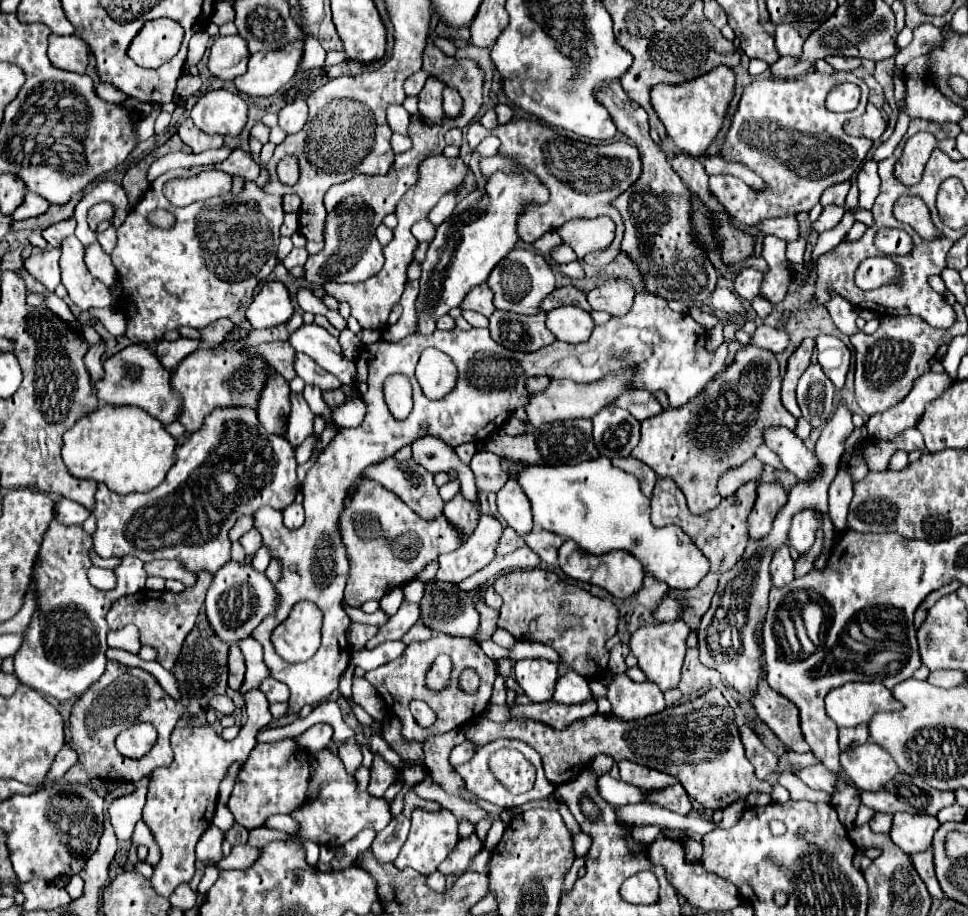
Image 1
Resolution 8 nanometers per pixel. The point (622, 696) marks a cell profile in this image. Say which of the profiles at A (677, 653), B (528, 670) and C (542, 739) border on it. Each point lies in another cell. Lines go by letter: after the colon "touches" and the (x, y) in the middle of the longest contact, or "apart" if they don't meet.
A: touches (656, 684)
B: apart
C: touches (638, 717)

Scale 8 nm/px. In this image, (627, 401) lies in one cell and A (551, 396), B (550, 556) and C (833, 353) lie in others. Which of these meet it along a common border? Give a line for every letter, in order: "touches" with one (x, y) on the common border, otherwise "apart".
A: touches (619, 395)
B: apart
C: apart

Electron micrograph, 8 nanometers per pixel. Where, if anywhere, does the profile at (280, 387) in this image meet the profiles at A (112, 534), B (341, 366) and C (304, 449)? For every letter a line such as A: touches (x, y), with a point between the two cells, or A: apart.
A: touches (263, 425)
B: apart
C: apart

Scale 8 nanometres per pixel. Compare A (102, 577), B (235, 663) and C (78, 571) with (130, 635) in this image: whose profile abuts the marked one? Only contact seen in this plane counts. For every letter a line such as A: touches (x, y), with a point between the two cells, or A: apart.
A: apart
B: apart
C: touches (106, 639)

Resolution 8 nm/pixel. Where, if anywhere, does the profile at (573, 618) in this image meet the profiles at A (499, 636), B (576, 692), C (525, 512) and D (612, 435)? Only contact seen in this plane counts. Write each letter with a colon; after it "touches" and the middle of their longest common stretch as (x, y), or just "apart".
A: touches (508, 631)
B: touches (577, 673)
C: apart
D: apart

